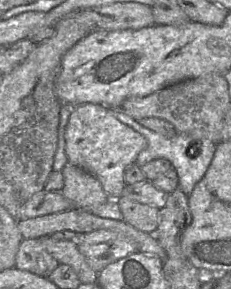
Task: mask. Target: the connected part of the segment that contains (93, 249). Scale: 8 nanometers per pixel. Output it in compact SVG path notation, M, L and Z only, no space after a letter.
M104 229L81 234L76 243L89 266L98 273L109 264L138 251L123 234Z

